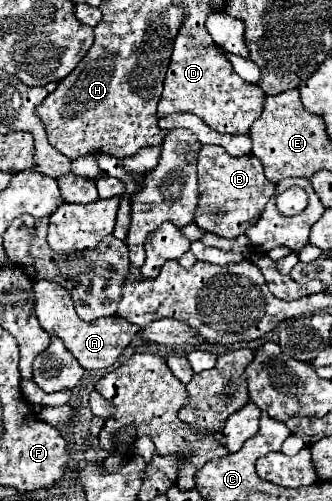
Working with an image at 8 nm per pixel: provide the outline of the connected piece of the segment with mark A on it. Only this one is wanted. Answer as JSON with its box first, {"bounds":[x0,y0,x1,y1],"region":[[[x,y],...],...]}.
{"bounds":[34,281,140,369],"region":[[[36,281],[34,283],[34,293],[36,293],[36,317],[40,321],[40,325],[50,333],[62,339],[62,343],[66,345],[66,349],[76,357],[76,361],[84,367],[84,369],[108,369],[112,367],[118,357],[122,355],[122,351],[130,345],[130,341],[134,339],[134,335],[140,331],[138,325],[122,321],[122,317],[114,315],[114,317],[100,317],[92,323],[82,321],[72,305],[72,297],[68,291],[62,288],[54,281]]]}

